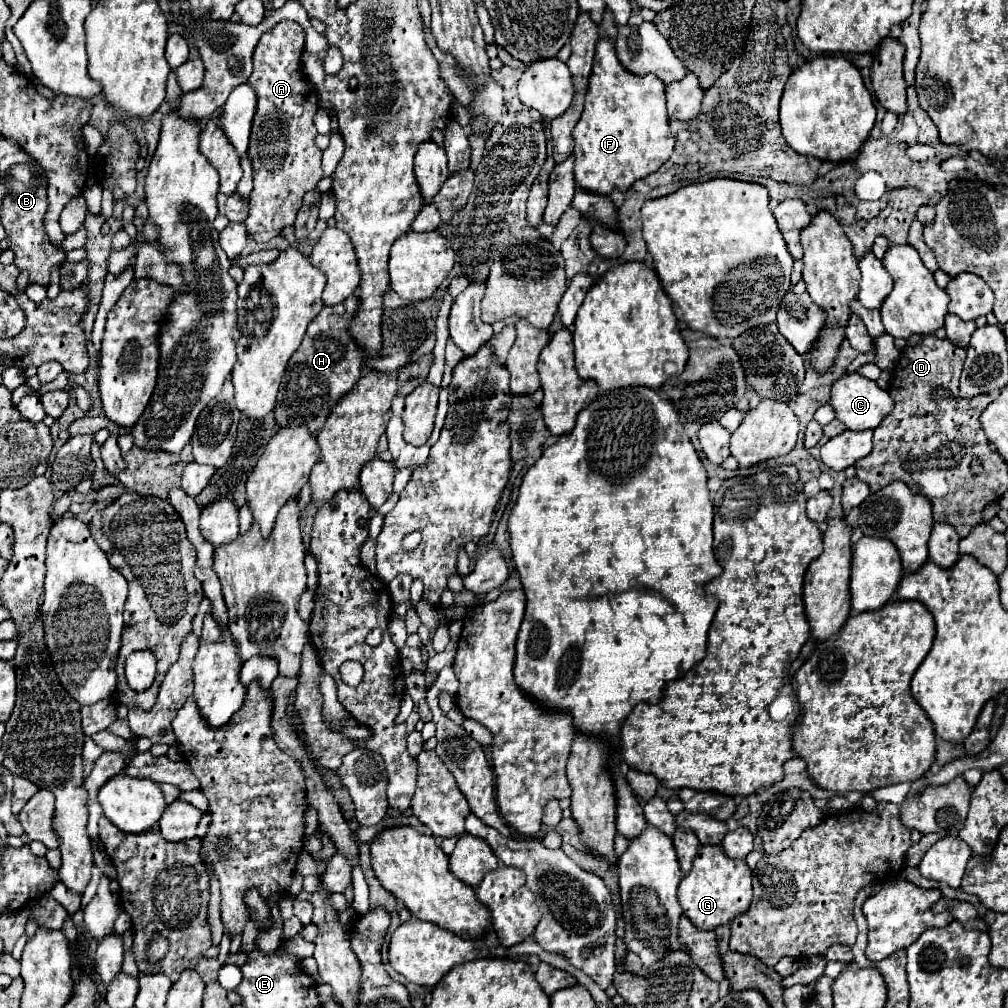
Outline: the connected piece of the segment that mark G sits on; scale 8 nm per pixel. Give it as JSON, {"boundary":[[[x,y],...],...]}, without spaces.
{"boundary":[[[705,845],[695,857],[691,873],[679,885],[679,905],[683,913],[699,929],[715,929],[731,923],[739,913],[745,913],[751,905],[751,869],[743,859],[729,859],[721,847]]]}

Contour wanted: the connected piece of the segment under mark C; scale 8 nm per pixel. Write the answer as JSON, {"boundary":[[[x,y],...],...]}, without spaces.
{"boundary":[[[859,373],[843,375],[833,383],[829,405],[835,409],[837,419],[851,431],[875,429],[893,409],[891,395]]]}

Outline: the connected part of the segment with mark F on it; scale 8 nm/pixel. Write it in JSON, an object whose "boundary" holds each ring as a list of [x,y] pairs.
{"boundary":[[[601,39],[595,51],[593,73],[589,79],[589,91],[585,97],[585,109],[579,123],[573,129],[575,139],[575,183],[583,191],[597,195],[611,195],[615,189],[627,191],[637,179],[655,173],[673,153],[673,133],[669,129],[669,117],[665,107],[665,85],[653,75],[637,77],[623,69],[611,41]]]}

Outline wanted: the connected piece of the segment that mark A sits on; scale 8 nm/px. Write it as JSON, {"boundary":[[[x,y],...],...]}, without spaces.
{"boundary":[[[281,21],[257,43],[253,73],[247,81],[257,91],[257,113],[249,141],[253,161],[253,191],[249,195],[249,217],[245,227],[257,243],[277,237],[287,225],[295,223],[303,195],[323,179],[321,149],[315,145],[317,129],[313,117],[319,109],[317,93],[301,71],[305,31],[295,21]]]}

